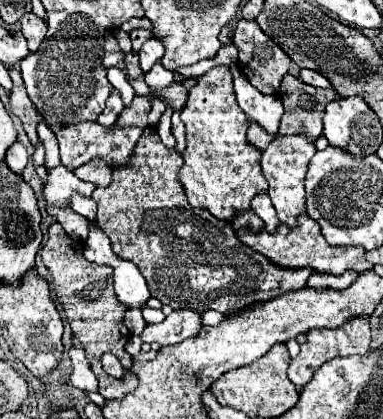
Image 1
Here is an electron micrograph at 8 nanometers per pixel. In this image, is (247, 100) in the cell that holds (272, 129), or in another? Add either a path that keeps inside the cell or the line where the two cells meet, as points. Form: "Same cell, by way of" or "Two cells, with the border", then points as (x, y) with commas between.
Same cell, by way of (248, 105)

